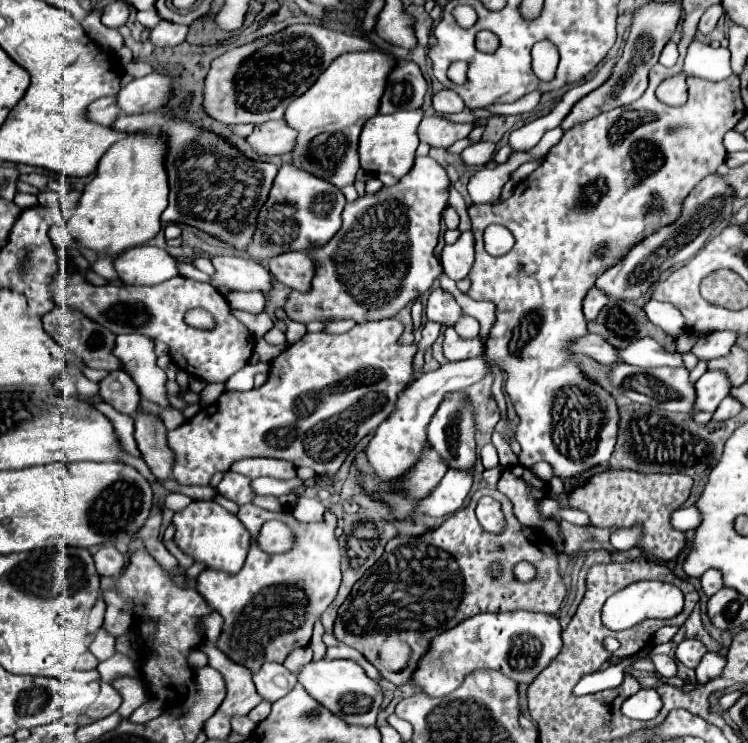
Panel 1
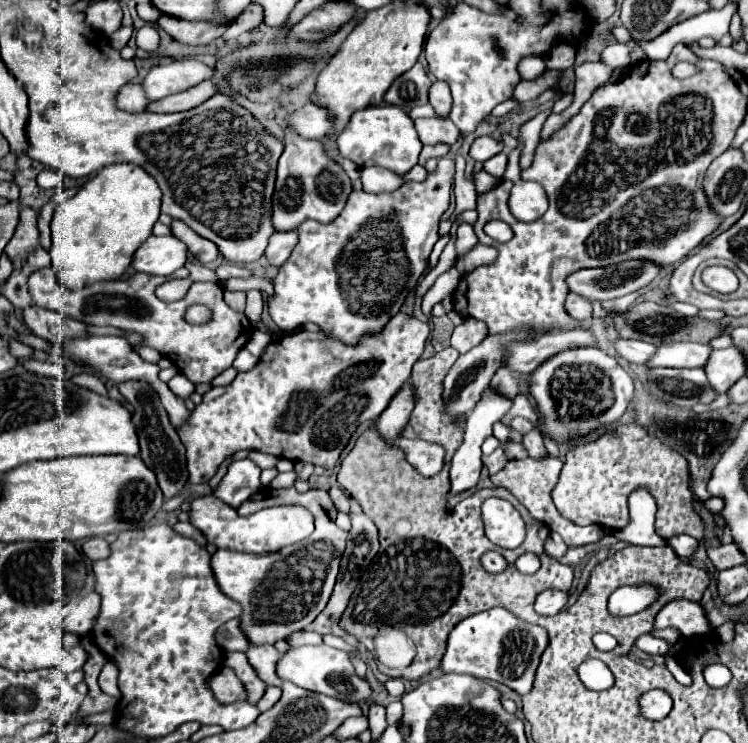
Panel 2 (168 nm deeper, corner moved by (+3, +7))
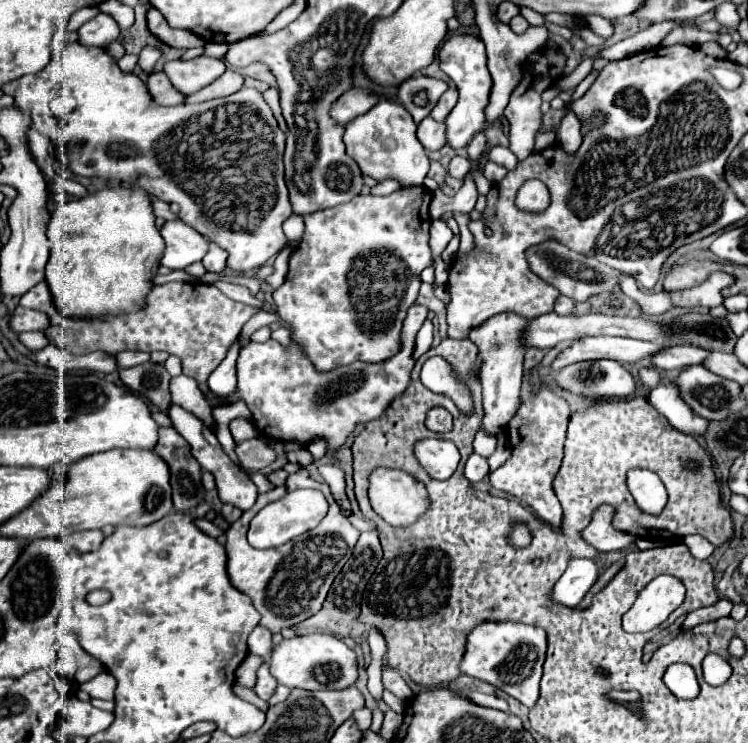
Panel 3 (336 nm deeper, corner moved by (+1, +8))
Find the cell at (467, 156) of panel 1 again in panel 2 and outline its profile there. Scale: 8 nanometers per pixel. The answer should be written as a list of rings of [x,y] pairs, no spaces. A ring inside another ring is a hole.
[[[481,136],[481,138],[477,138],[473,142],[473,146],[469,150],[469,156],[473,160],[477,160],[477,162],[485,162],[485,160],[489,160],[491,156],[495,156],[501,150],[503,150],[503,142],[495,140],[491,136]]]

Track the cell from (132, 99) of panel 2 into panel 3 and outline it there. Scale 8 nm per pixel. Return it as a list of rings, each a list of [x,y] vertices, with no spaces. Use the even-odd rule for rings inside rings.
[[[151,73],[149,79],[147,79],[147,87],[153,95],[153,99],[159,103],[159,105],[179,105],[179,103],[185,103],[183,93],[177,93],[177,89],[171,85],[169,77],[165,73]]]

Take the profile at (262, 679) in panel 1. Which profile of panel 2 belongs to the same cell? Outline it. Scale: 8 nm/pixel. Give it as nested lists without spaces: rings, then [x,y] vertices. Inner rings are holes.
[[[249,646],[247,658],[267,686],[281,686],[281,678],[277,678],[277,662],[281,654],[275,650],[275,646]]]

